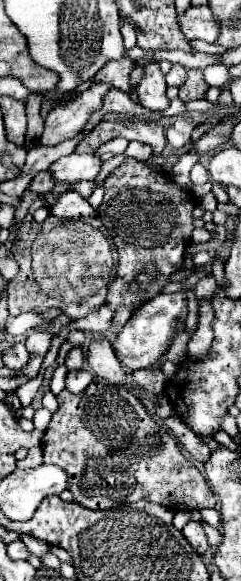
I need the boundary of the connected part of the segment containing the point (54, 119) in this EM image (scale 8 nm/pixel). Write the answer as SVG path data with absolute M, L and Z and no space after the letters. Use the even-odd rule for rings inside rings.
M98 83L86 89L78 99L54 107L46 117L46 129L40 137L40 145L58 145L76 137L98 109L102 109L102 97L110 91L110 83Z

